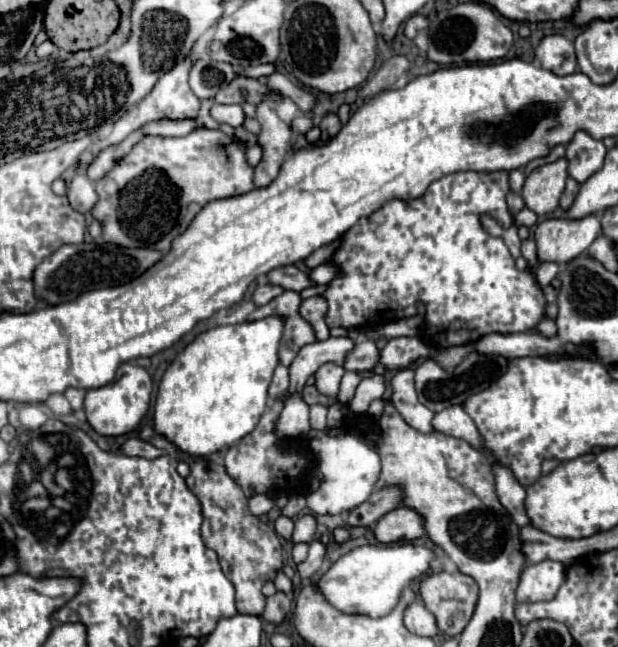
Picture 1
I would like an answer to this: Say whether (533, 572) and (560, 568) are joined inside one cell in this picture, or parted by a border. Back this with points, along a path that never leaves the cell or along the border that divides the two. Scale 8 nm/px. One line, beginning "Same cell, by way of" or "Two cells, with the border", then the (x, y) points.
Same cell, by way of (546, 573)

